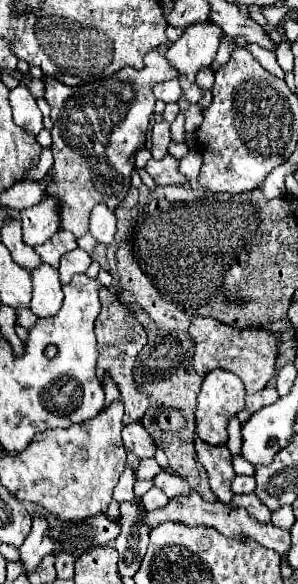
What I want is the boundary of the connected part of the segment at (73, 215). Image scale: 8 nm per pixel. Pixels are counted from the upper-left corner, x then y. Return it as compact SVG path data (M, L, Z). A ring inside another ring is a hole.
M151 50L141 70L127 66L113 76L79 88L47 78L45 100L51 106L51 120L55 122L51 130L55 164L47 174L51 178L47 194L61 200L63 230L81 238L89 232L89 214L95 204L103 202L115 210L127 196L131 172L135 168L135 154L145 148L145 132L155 108L151 86L175 76L177 72L169 66L169 62L159 56L157 50Z

